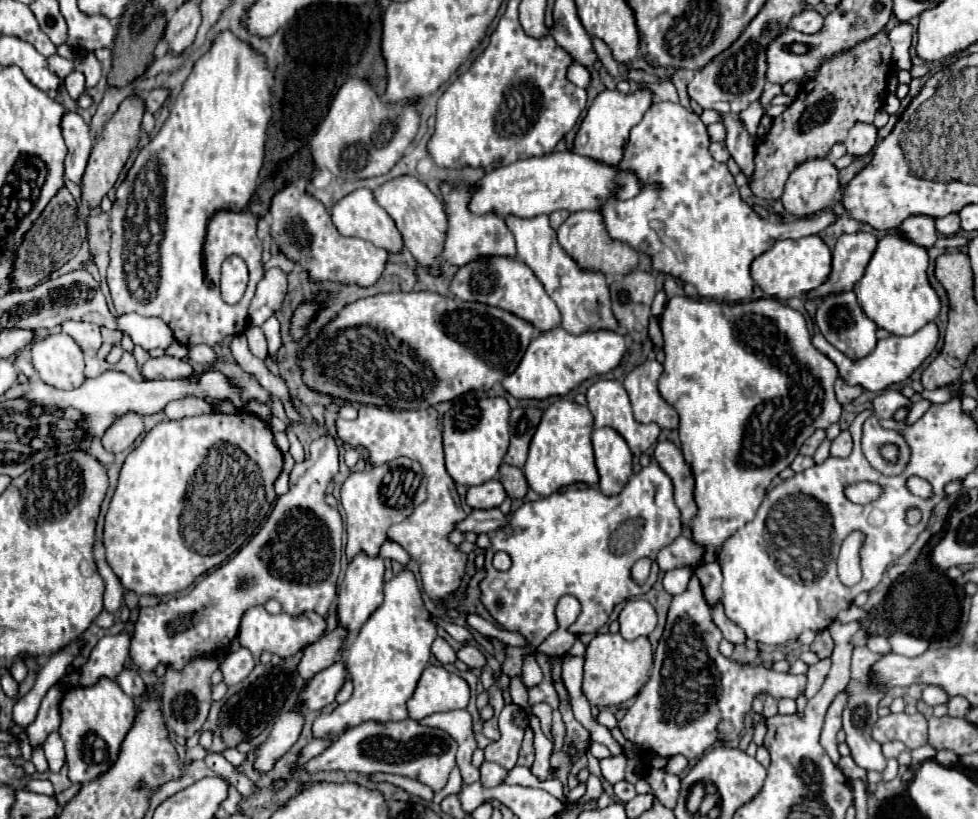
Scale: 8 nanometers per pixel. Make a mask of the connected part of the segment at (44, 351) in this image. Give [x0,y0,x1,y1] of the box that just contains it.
[31,333,85,389]

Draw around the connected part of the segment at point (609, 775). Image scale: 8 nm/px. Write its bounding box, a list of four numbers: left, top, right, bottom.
[599,755,627,785]

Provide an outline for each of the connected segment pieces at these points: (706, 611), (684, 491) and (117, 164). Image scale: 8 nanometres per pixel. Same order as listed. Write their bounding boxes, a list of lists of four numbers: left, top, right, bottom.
[[619,575,807,759],[655,441,697,525],[81,95,145,207]]

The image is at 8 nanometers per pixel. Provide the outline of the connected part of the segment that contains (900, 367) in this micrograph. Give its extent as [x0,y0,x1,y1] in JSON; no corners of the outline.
[813,321,939,391]

